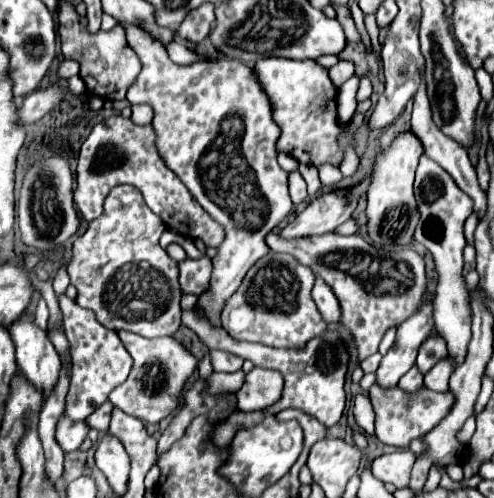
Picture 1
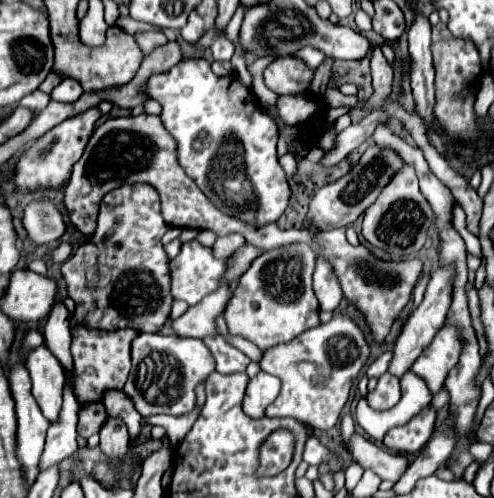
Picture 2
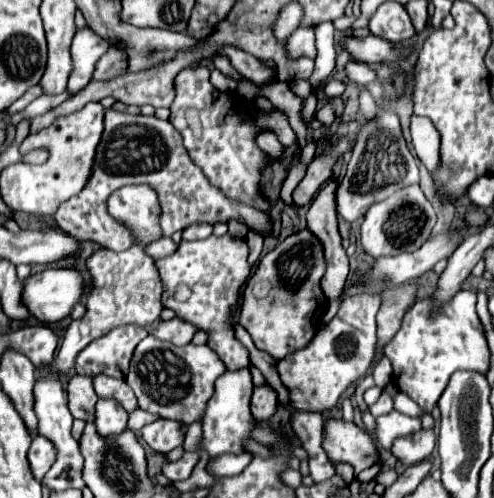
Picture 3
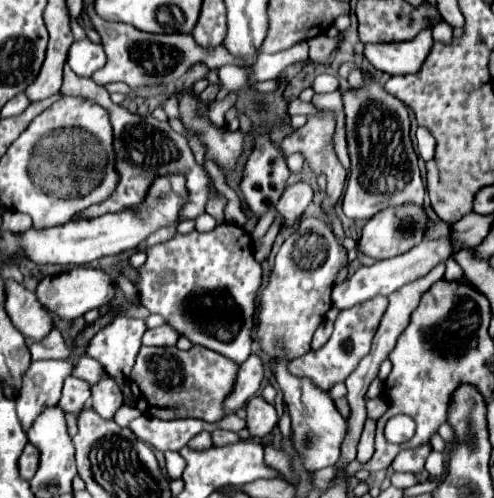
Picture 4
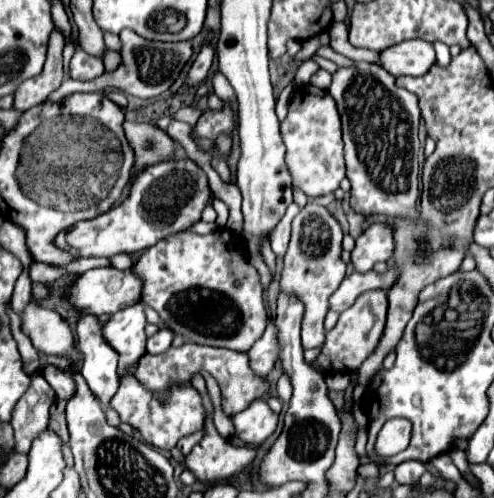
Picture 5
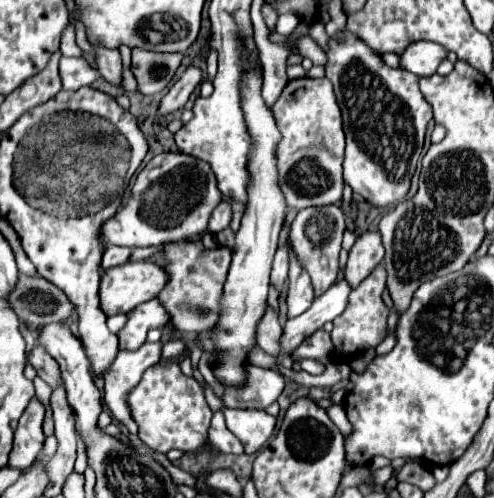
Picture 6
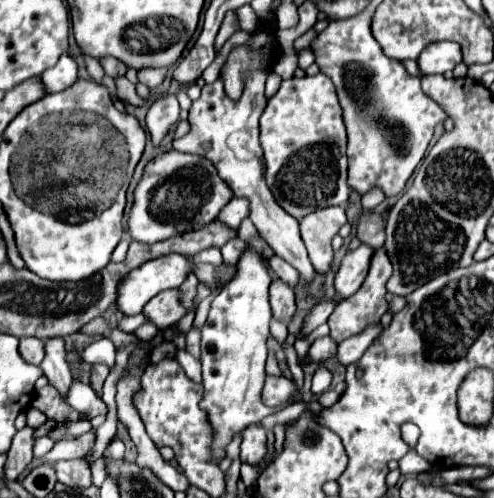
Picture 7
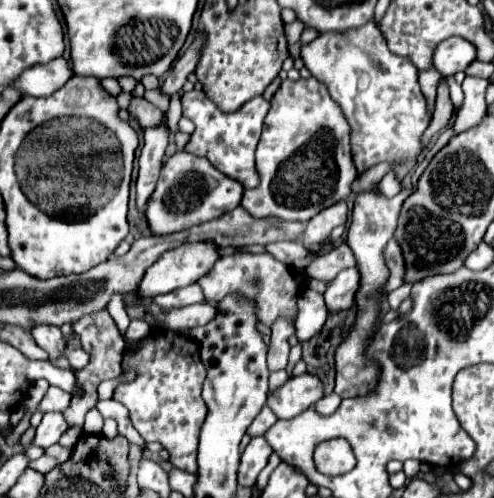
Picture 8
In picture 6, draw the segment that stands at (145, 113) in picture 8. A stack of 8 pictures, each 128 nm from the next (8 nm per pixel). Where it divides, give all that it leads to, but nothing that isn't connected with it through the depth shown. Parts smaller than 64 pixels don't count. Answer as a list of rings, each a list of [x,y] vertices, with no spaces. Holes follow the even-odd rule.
[[[94,44],[94,50],[96,50],[96,66],[98,66],[98,72],[102,74],[102,78],[114,86],[120,86],[120,78],[122,78],[120,52],[98,46],[98,44]]]

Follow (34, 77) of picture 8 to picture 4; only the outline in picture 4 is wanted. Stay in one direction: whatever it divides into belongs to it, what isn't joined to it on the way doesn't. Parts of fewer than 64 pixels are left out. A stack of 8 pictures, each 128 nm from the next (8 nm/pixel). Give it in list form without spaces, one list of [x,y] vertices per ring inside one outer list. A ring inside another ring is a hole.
[[[84,38],[84,40],[76,40],[70,46],[68,66],[72,68],[72,72],[76,76],[90,78],[104,64],[106,64],[106,56],[104,56],[104,48],[100,44],[94,44],[88,38]]]

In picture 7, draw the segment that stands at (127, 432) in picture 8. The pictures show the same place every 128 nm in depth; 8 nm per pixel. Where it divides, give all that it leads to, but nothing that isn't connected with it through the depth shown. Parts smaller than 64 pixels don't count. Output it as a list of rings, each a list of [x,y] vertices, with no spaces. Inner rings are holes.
[[[74,380],[68,392],[68,404],[86,416],[86,420],[92,420],[98,414],[106,414],[106,404],[94,394],[94,390],[82,382],[82,380]]]

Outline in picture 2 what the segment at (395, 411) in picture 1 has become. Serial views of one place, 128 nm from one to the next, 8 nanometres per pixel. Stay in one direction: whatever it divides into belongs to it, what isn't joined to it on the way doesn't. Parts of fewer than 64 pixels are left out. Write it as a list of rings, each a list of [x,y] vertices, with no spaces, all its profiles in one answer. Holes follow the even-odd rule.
[[[382,374],[378,386],[368,392],[368,404],[374,410],[390,410],[401,398],[400,379],[392,374]],[[426,406],[408,424],[396,426],[386,432],[384,446],[394,452],[418,452],[430,438],[436,422],[436,410]]]

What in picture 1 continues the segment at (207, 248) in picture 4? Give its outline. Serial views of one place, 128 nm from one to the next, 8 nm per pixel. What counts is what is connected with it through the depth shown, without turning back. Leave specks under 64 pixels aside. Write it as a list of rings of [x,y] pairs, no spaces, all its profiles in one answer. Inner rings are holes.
[[[204,256],[200,260],[186,258],[180,264],[180,286],[186,294],[202,294],[210,282],[210,258]],[[212,350],[210,352],[212,356],[212,366],[214,366],[214,372],[233,373],[242,368],[242,358],[238,356],[232,356],[228,352],[220,352],[220,350]]]

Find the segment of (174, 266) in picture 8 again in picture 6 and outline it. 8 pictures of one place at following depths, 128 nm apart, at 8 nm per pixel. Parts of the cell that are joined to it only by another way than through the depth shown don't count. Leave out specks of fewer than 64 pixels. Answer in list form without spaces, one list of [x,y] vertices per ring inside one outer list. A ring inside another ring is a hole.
[[[130,260],[126,264],[120,264],[114,268],[104,268],[100,274],[100,288],[98,288],[100,308],[106,316],[126,314],[132,308],[136,308],[136,304],[142,304],[142,302],[156,298],[156,292],[160,292],[162,286],[164,286],[164,272],[158,264]]]

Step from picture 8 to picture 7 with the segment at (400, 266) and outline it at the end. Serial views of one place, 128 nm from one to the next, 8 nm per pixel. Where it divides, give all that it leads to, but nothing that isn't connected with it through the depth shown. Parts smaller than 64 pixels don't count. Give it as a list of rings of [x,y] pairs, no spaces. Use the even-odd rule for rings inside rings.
[[[380,248],[380,250],[376,252],[376,260],[372,258],[372,262],[370,262],[370,272],[368,272],[364,284],[360,286],[360,290],[358,290],[354,296],[342,298],[340,304],[336,306],[336,312],[332,312],[332,316],[328,318],[328,326],[330,326],[330,336],[332,336],[332,340],[342,342],[342,340],[346,340],[346,338],[350,338],[350,336],[360,334],[366,326],[380,322],[380,318],[382,318],[384,312],[388,310],[388,302],[384,300],[384,294],[386,294],[386,282],[388,282],[390,272],[392,272],[390,260],[388,260],[388,256],[386,256],[384,248]]]

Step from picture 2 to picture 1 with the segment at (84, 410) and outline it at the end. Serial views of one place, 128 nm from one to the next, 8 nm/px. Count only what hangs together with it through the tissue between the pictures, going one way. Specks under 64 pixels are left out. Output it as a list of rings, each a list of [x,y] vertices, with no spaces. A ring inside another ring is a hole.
[[[106,402],[104,406],[100,406],[92,416],[88,416],[86,418],[86,422],[92,426],[92,428],[96,428],[98,432],[106,432],[108,430],[108,426],[110,426],[110,414],[112,414],[112,404],[110,402]]]

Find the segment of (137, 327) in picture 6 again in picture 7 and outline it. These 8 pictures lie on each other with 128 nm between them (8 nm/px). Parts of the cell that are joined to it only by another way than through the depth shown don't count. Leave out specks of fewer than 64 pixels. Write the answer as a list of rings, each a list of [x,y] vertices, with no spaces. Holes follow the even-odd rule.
[[[164,290],[164,292],[156,294],[142,308],[142,314],[148,318],[148,322],[152,322],[160,330],[164,330],[170,324],[178,322],[186,312],[184,312],[184,308],[180,308],[180,300],[176,296],[176,290]]]

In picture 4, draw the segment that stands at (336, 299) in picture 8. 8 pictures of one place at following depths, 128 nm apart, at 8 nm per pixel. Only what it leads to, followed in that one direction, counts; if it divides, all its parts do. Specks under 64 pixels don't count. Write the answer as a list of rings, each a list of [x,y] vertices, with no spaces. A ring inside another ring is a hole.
[[[408,202],[398,208],[384,208],[376,216],[372,216],[368,220],[368,224],[362,228],[362,236],[358,240],[358,246],[366,256],[370,256],[374,260],[392,258],[392,256],[404,254],[410,248],[414,248],[416,244],[420,244],[426,234],[426,224],[428,224],[428,216],[426,216],[424,208],[418,204]]]

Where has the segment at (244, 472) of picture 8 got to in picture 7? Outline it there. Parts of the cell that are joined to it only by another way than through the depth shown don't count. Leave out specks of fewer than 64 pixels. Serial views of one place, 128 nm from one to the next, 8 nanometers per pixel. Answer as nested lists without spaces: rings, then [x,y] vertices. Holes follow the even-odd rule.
[[[260,422],[250,424],[248,428],[244,428],[240,432],[240,436],[242,436],[240,460],[248,462],[248,464],[260,462],[266,454],[266,430],[264,430],[264,426]]]

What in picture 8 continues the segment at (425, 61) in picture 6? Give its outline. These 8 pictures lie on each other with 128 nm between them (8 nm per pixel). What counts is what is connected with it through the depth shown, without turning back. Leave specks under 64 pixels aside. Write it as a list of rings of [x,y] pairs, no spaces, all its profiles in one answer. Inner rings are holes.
[[[456,36],[440,42],[432,56],[434,70],[440,72],[442,76],[450,76],[450,74],[466,70],[472,60],[476,60],[476,52],[474,52],[472,44],[468,44],[468,40],[456,38]]]

